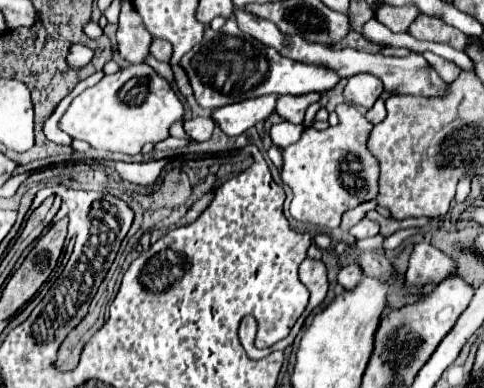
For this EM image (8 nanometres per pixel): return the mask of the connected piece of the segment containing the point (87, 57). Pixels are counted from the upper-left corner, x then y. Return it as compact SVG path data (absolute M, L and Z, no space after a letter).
M75 45L71 51L69 51L69 65L71 67L75 67L75 69L79 69L79 67L83 67L83 65L87 65L93 58L93 51L91 49L87 49L84 45Z

